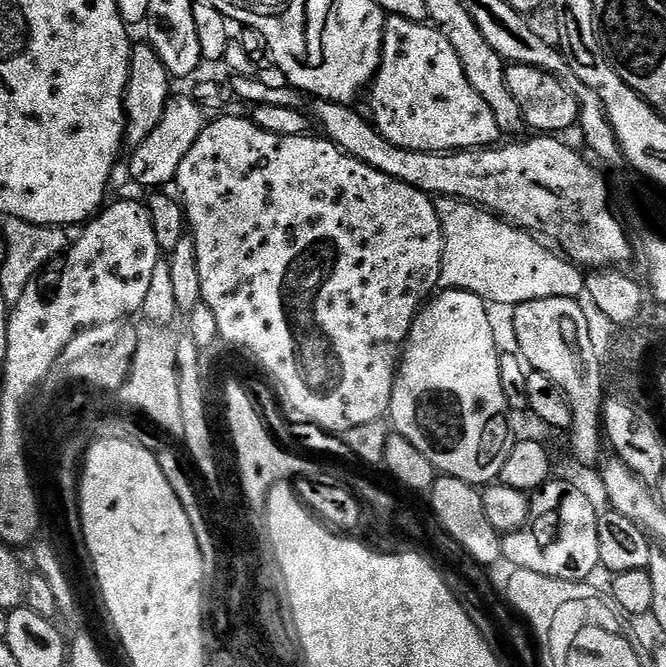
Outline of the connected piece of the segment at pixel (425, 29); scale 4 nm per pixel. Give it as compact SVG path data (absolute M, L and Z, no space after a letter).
M389 15L384 21L384 48L380 52L380 71L370 85L371 119L394 146L415 152L463 152L466 148L490 148L501 139L494 110L486 106L482 94L470 86L454 46L431 23L416 23Z

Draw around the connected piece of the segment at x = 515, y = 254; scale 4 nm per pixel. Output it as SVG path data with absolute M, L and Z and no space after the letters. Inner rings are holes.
M440 198L435 201L435 205L444 235L440 284L445 289L472 292L485 302L507 306L538 298L574 300L585 295L585 273L559 251L537 239L533 233L517 228L515 224L501 220L467 200Z

